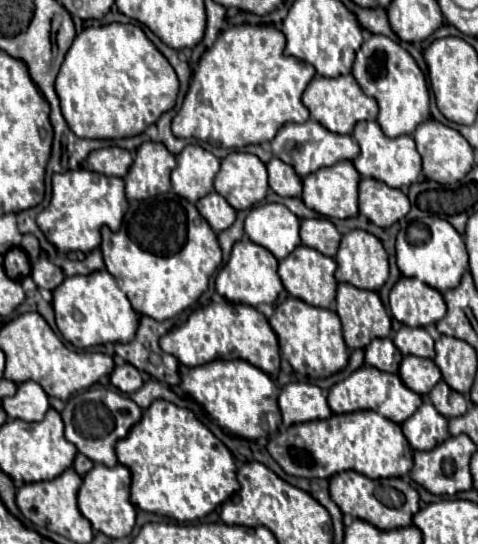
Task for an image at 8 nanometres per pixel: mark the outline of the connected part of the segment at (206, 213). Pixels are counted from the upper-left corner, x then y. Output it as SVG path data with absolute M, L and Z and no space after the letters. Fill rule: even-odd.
M211 192L205 198L197 200L195 206L201 212L201 216L209 222L209 226L213 228L215 234L227 230L235 222L235 210L217 192Z

